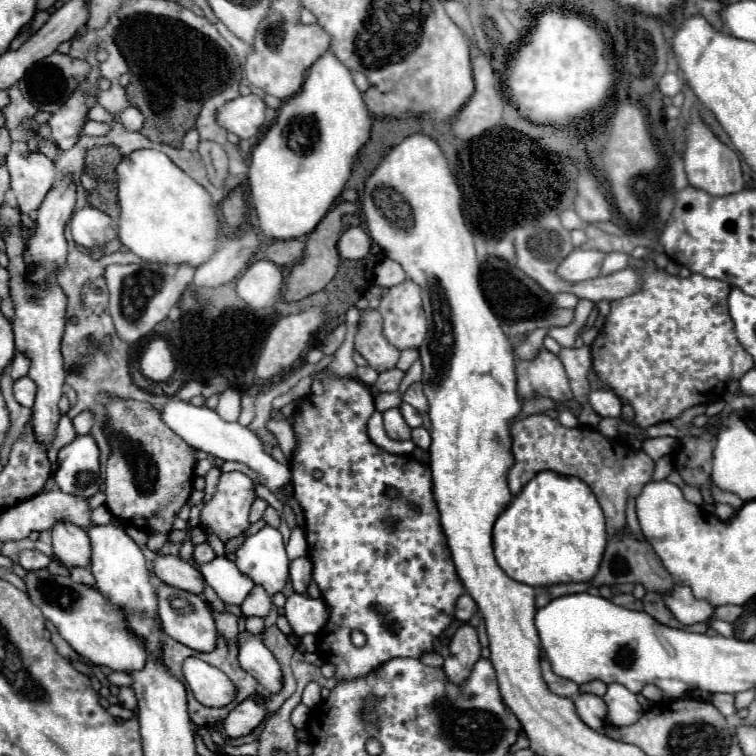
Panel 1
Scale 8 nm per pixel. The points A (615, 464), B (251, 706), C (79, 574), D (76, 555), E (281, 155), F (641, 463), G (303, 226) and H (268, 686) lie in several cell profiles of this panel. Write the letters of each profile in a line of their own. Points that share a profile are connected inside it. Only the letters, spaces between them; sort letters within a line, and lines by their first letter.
A F
B
C
D
E G
H

